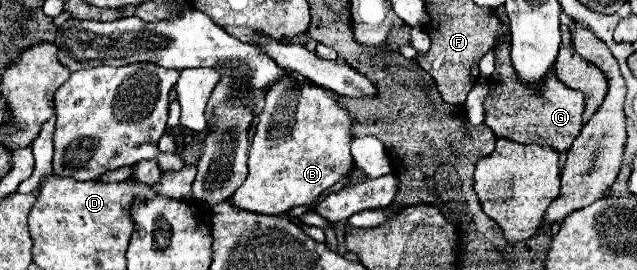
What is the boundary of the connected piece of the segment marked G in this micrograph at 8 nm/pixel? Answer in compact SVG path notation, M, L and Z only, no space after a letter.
M498 39L494 53L496 53L496 71L490 79L486 79L490 91L484 99L484 115L486 115L484 123L496 133L496 137L506 137L518 143L550 145L560 153L568 151L582 129L584 95L560 83L552 67L548 71L548 81L544 81L544 93L536 97L536 93L532 93L528 85L520 85L520 79L516 77L516 71L512 69L510 41Z

